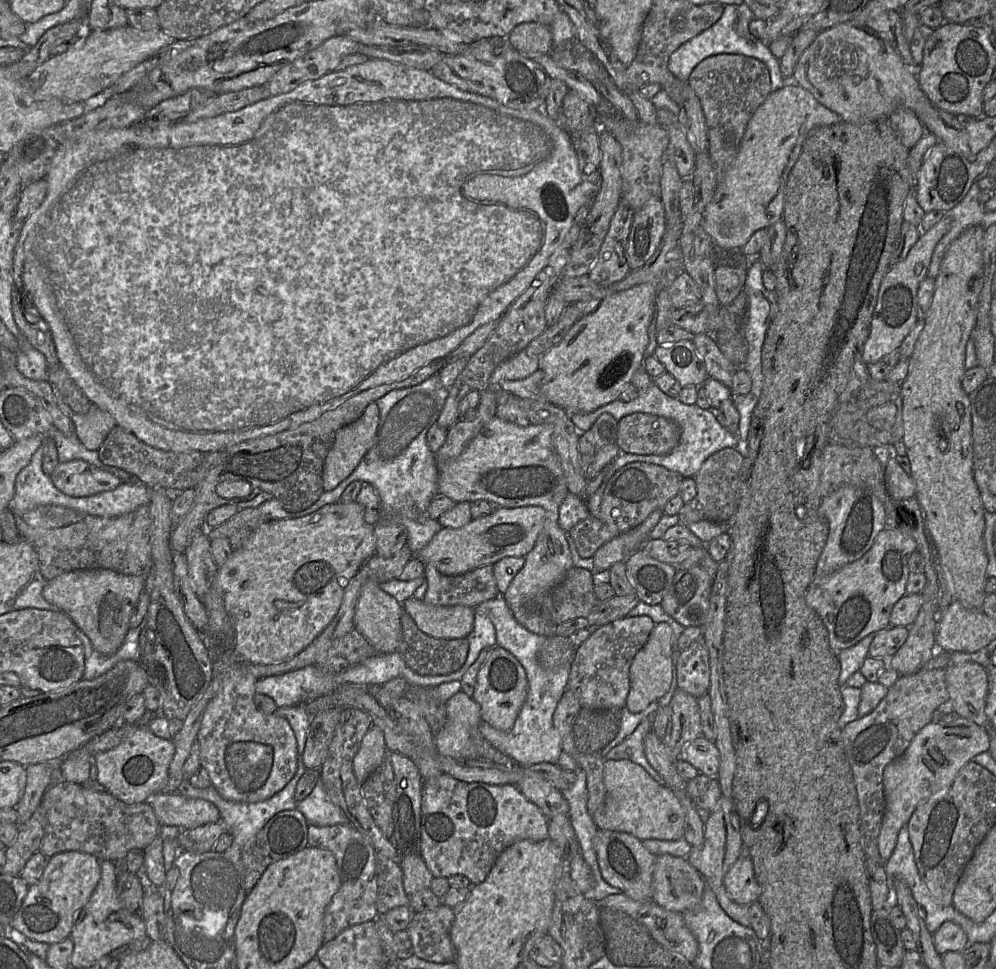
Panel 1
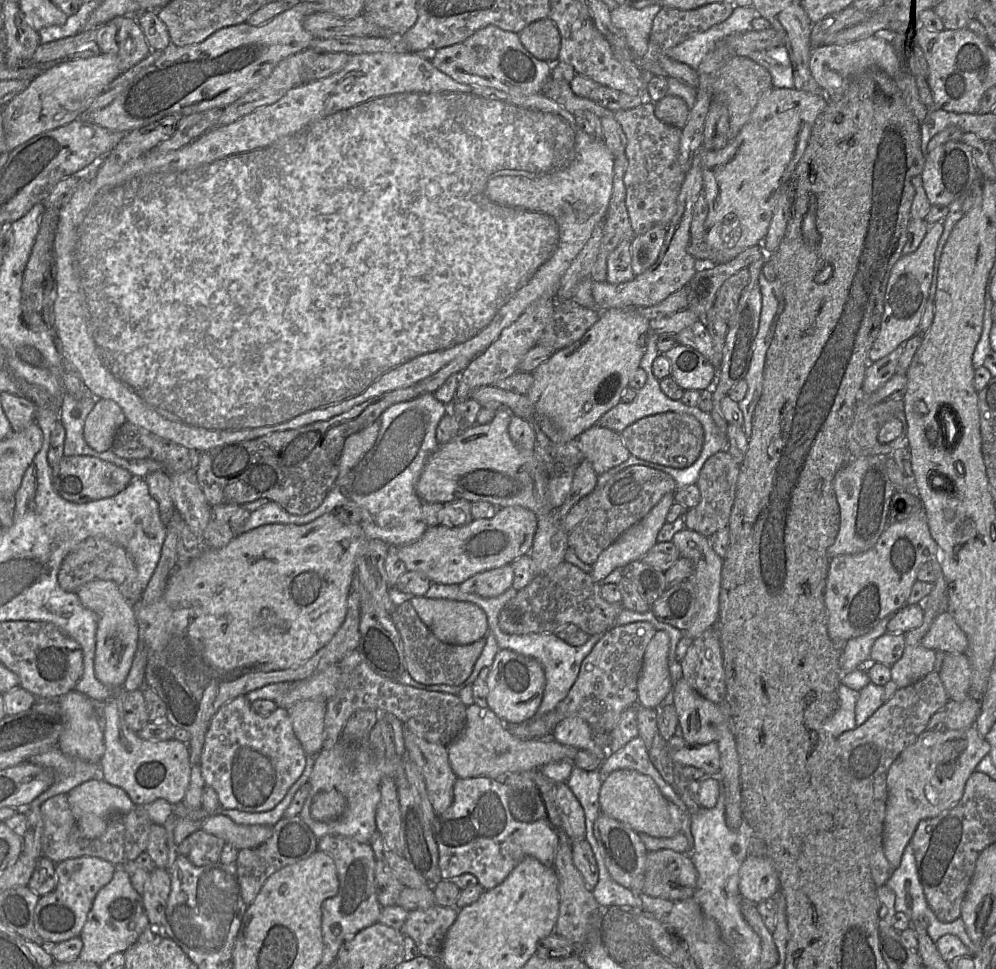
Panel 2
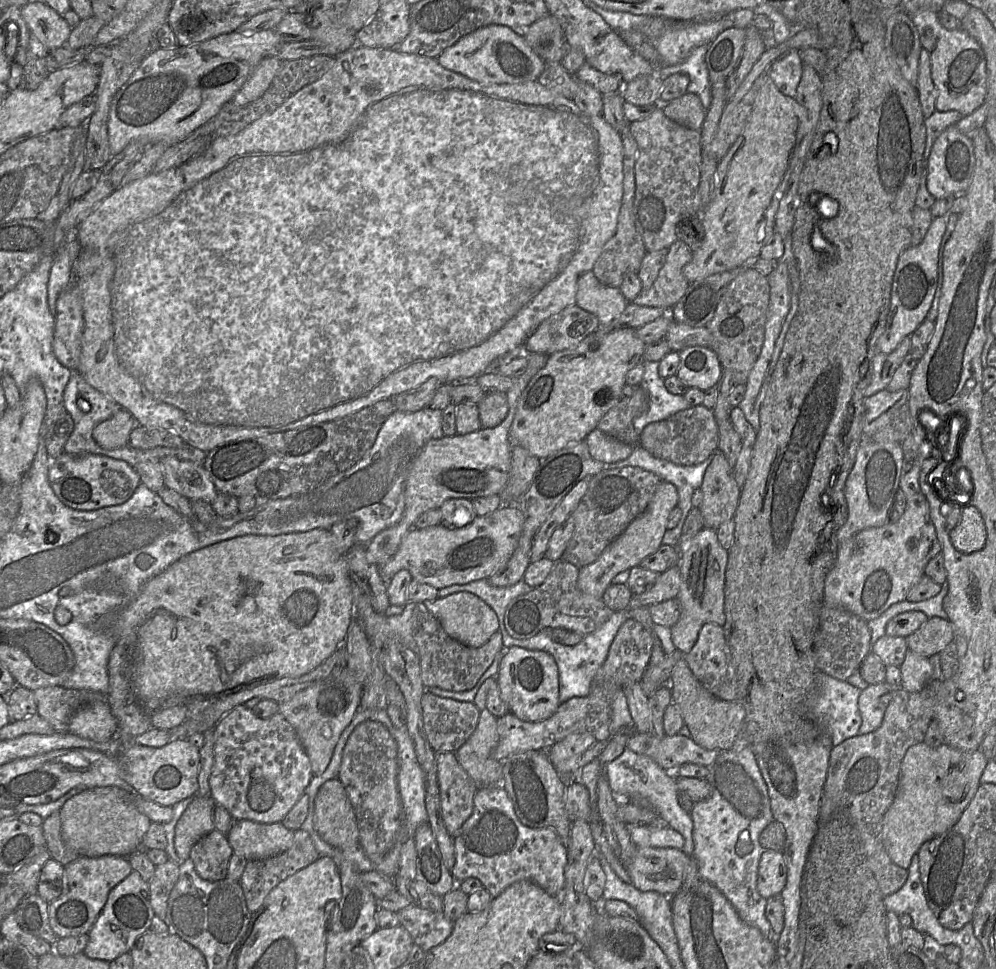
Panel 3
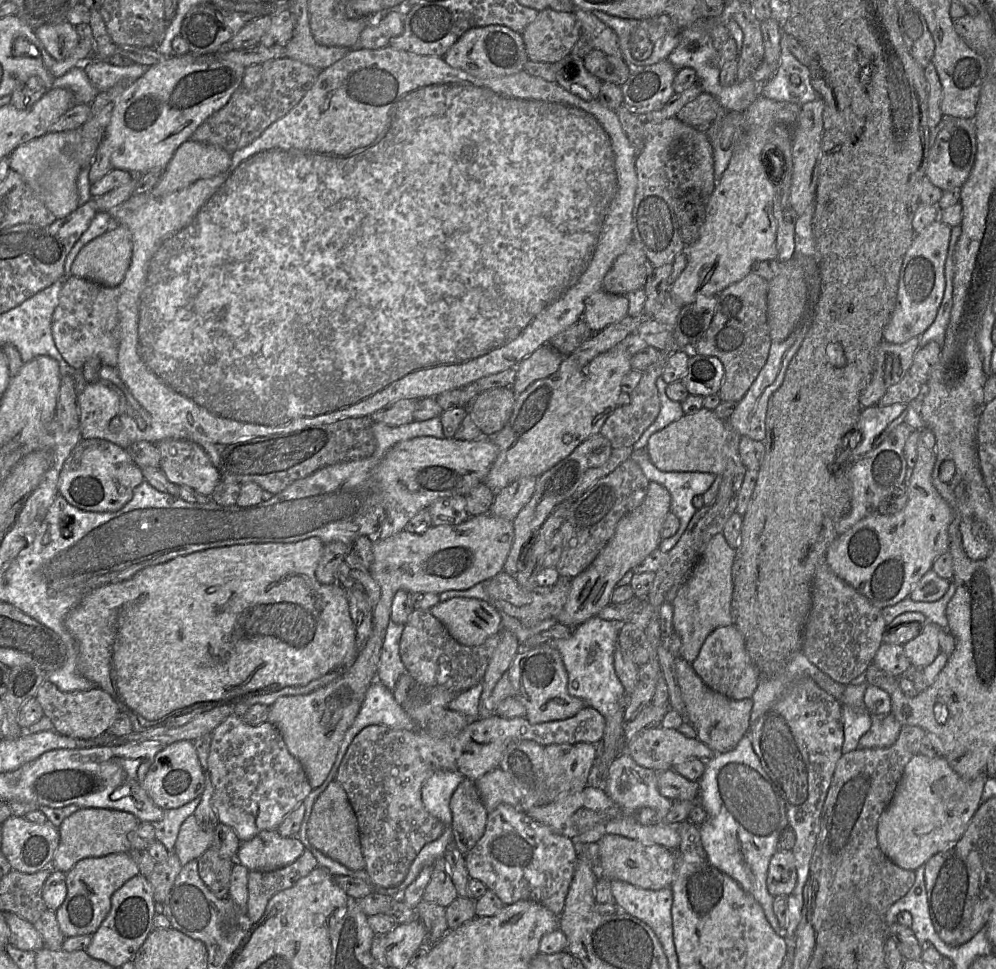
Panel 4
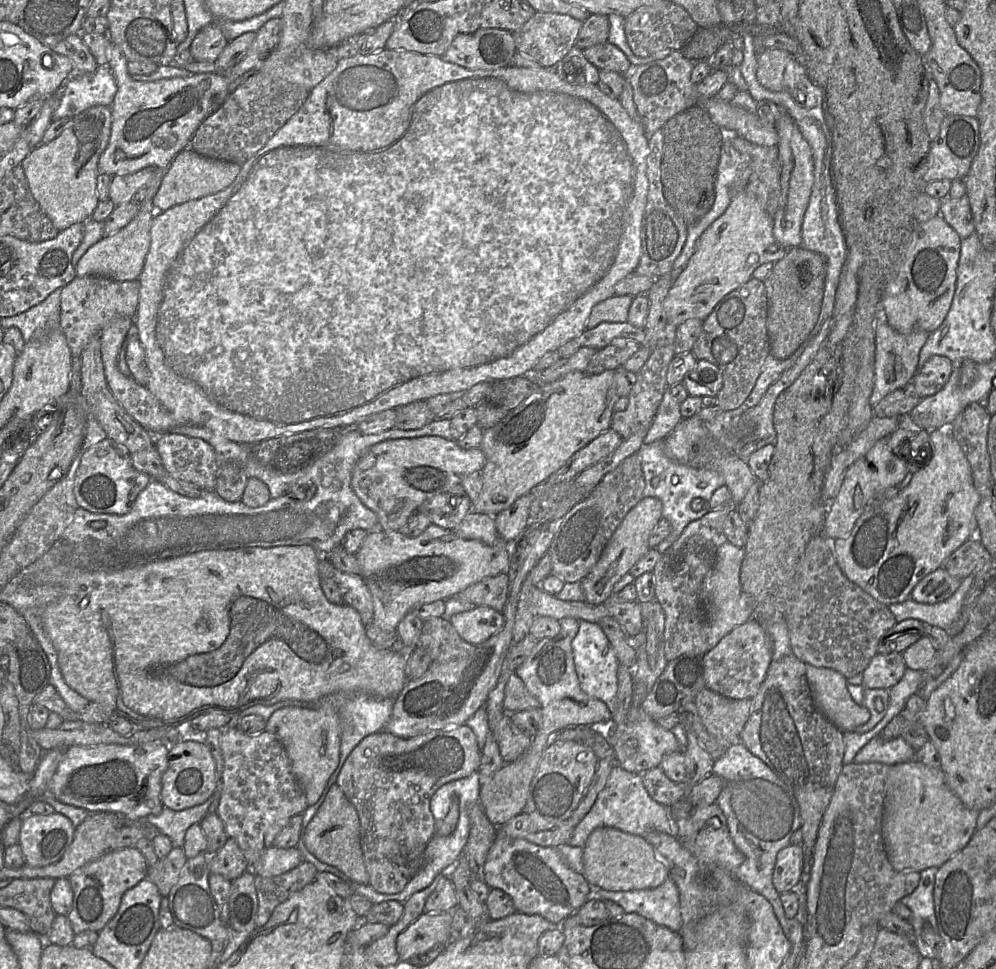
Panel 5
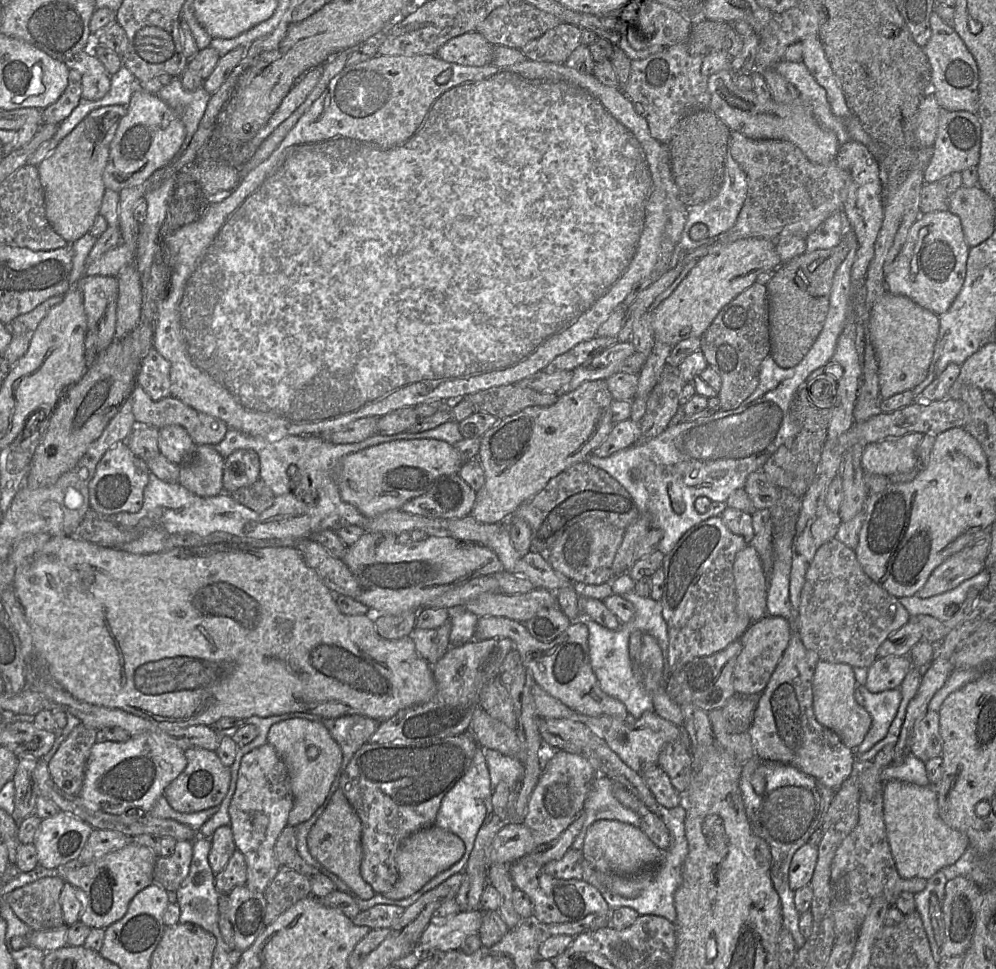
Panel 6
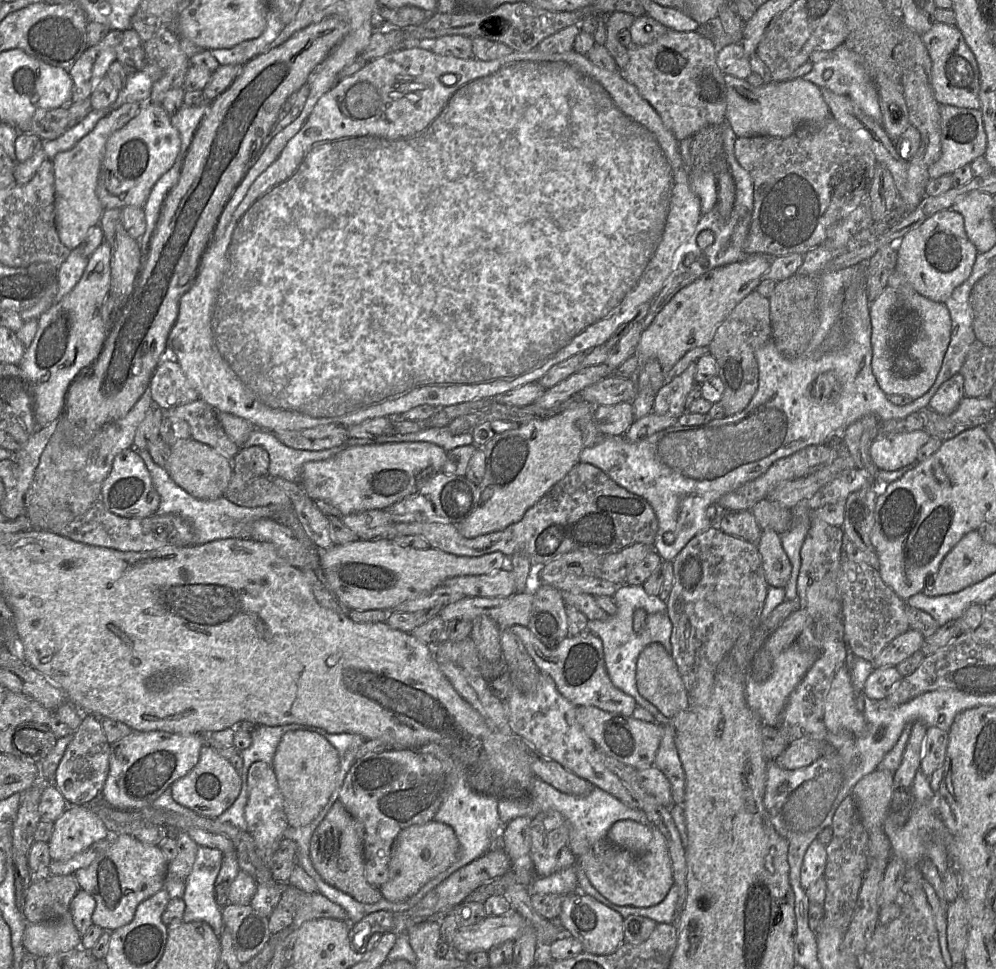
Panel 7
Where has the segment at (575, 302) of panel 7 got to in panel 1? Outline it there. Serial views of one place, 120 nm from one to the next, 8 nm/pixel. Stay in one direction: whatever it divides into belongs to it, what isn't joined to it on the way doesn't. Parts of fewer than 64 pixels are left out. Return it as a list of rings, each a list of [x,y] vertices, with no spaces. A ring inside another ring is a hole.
[[[369,58],[362,64],[330,71],[318,79],[306,81],[291,91],[258,100],[239,110],[194,122],[150,126],[133,125],[88,131],[58,148],[45,176],[47,193],[40,206],[22,223],[13,259],[13,291],[19,292],[47,323],[60,366],[80,388],[91,405],[109,412],[119,426],[145,444],[169,452],[218,451],[247,440],[270,436],[290,430],[318,418],[350,397],[376,386],[400,381],[436,359],[445,359],[477,328],[499,320],[508,308],[531,285],[537,274],[548,264],[550,256],[561,245],[582,206],[591,206],[599,190],[596,183],[583,178],[571,135],[559,122],[538,109],[518,110],[474,92],[464,91],[436,78],[430,71],[409,67],[385,59]],[[158,416],[163,424],[149,417]]]

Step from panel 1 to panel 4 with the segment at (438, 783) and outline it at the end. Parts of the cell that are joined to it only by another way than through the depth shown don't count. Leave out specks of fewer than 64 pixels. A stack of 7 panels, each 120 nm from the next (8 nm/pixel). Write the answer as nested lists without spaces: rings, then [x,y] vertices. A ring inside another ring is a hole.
[[[502,803],[488,812],[484,833],[464,860],[469,878],[481,881],[504,905],[528,900],[559,916],[574,876],[577,853],[574,840],[554,833],[518,807]]]

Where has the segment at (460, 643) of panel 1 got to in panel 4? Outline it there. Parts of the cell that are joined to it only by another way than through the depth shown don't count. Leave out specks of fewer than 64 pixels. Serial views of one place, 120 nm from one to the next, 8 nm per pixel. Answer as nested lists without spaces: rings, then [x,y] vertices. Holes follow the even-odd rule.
[[[413,609],[403,626],[399,652],[405,670],[416,683],[455,692],[467,690],[483,680],[503,633],[500,630],[479,646],[466,646],[458,643],[429,610],[422,609]]]

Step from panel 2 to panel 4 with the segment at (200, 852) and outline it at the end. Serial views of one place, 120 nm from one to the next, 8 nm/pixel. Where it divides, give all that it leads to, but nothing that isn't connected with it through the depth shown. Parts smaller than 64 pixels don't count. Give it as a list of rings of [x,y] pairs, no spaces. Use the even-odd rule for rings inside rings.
[[[211,846],[197,861],[199,876],[209,890],[218,898],[229,897],[230,875],[236,860],[222,857]]]

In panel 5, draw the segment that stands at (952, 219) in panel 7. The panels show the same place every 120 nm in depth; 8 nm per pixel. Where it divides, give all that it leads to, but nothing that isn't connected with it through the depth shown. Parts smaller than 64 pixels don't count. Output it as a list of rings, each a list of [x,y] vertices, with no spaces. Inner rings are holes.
[[[940,214],[925,223],[916,223],[900,257],[900,266],[885,284],[881,298],[881,309],[895,331],[901,334],[916,330],[932,333],[942,324],[956,289],[961,241]]]

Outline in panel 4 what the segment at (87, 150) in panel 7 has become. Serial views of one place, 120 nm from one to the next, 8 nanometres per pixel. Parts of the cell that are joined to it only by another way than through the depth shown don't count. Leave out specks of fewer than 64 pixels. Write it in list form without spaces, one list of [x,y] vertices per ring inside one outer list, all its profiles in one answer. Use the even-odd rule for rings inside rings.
[[[80,128],[48,132],[16,147],[9,155],[9,166],[24,178],[56,219],[64,218],[79,206],[77,179],[82,170],[78,161]]]

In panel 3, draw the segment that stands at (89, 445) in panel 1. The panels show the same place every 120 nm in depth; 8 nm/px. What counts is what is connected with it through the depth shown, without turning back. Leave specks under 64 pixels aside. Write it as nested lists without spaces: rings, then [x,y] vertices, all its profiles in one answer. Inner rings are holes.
[[[121,408],[109,419],[98,423],[92,435],[100,447],[117,449],[127,445],[131,431],[138,425],[128,410]]]

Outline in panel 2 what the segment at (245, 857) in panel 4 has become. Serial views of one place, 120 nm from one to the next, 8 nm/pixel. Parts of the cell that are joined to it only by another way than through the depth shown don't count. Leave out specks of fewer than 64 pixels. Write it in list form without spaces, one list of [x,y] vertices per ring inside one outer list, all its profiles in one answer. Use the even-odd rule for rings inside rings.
[[[219,813],[207,815],[202,821],[201,830],[223,839],[238,850],[255,848],[272,835],[271,826],[240,825]]]

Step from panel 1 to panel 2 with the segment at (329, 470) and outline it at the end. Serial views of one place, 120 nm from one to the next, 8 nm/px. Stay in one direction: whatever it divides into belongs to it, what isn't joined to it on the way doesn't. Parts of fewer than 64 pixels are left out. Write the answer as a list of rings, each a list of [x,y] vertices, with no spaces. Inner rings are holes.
[[[380,420],[370,426],[351,434],[345,440],[338,460],[338,478],[346,476],[369,452],[378,438]]]

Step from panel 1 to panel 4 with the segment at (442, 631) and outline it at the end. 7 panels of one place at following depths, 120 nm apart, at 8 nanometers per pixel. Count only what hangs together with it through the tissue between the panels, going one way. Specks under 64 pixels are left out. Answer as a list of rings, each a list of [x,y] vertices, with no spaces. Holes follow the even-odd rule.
[[[453,597],[429,611],[458,643],[466,646],[479,646],[502,629],[498,610],[476,598]]]

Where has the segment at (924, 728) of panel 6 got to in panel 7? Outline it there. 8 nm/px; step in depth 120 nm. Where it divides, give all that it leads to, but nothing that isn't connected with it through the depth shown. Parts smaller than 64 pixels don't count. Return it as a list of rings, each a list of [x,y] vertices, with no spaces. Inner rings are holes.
[[[937,727],[926,729],[920,770],[928,778],[944,765],[947,745],[948,733],[946,731]]]

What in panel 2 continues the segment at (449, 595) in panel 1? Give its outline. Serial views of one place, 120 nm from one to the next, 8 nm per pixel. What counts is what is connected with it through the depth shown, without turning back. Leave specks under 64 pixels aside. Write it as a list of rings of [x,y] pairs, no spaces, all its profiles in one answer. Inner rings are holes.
[[[509,564],[475,574],[460,583],[459,588],[464,593],[491,598],[499,596],[511,588],[513,578],[514,572]]]

